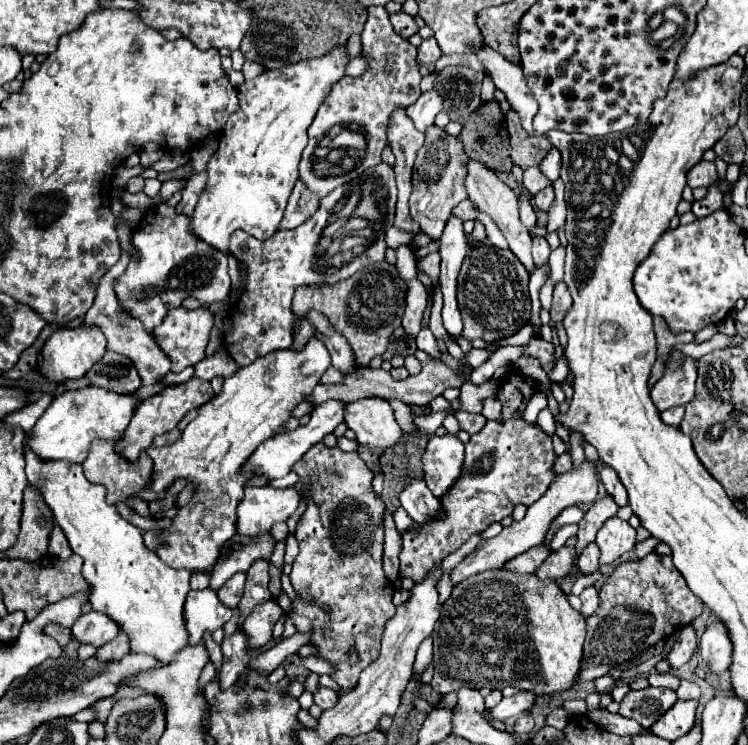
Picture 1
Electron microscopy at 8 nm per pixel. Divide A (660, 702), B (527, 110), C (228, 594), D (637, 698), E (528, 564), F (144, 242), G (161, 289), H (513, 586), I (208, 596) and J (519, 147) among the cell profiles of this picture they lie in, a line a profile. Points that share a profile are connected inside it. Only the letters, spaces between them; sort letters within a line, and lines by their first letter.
A D
B
C
E
F G
H
I
J

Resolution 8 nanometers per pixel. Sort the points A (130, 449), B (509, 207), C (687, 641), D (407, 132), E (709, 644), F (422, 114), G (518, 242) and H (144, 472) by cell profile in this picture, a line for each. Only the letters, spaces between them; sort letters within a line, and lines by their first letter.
A
B G
C
D
E
F
H

